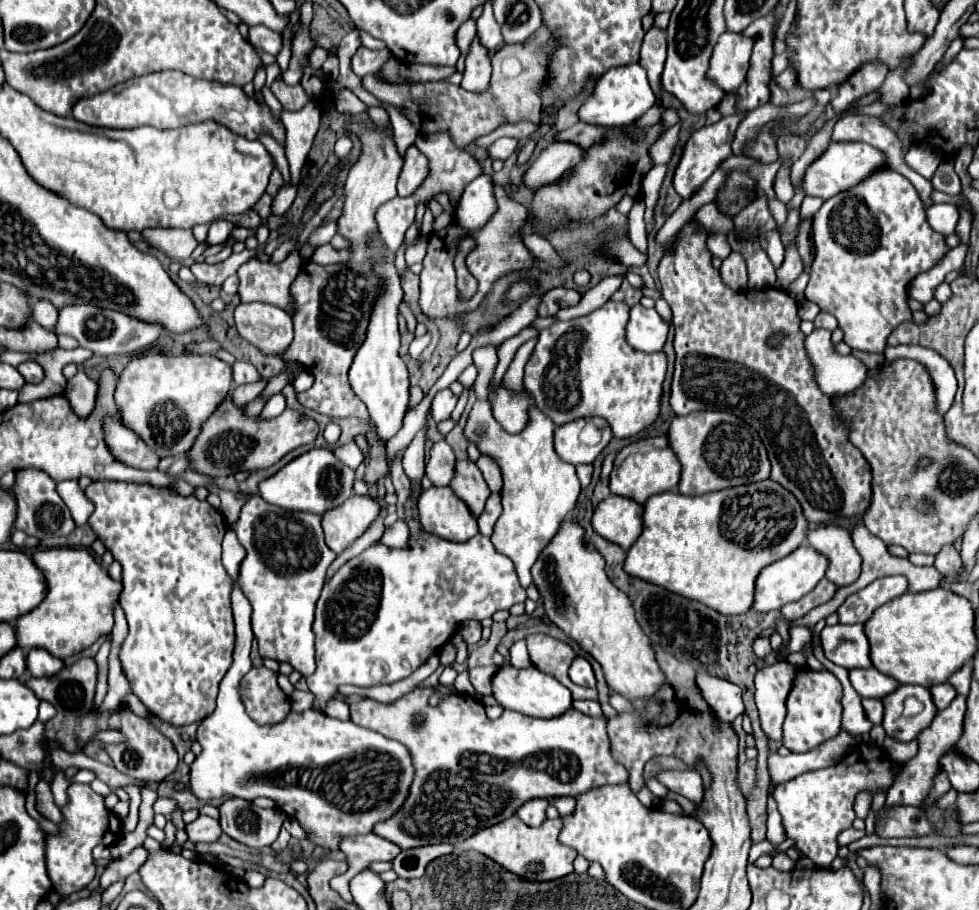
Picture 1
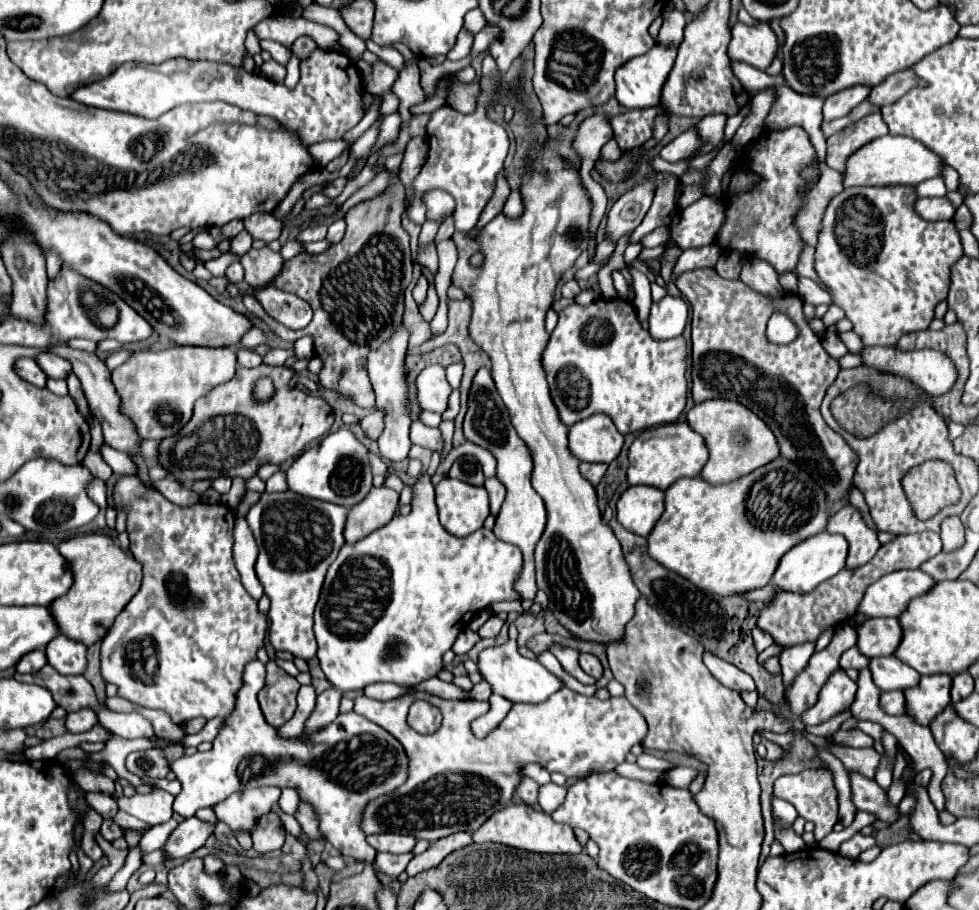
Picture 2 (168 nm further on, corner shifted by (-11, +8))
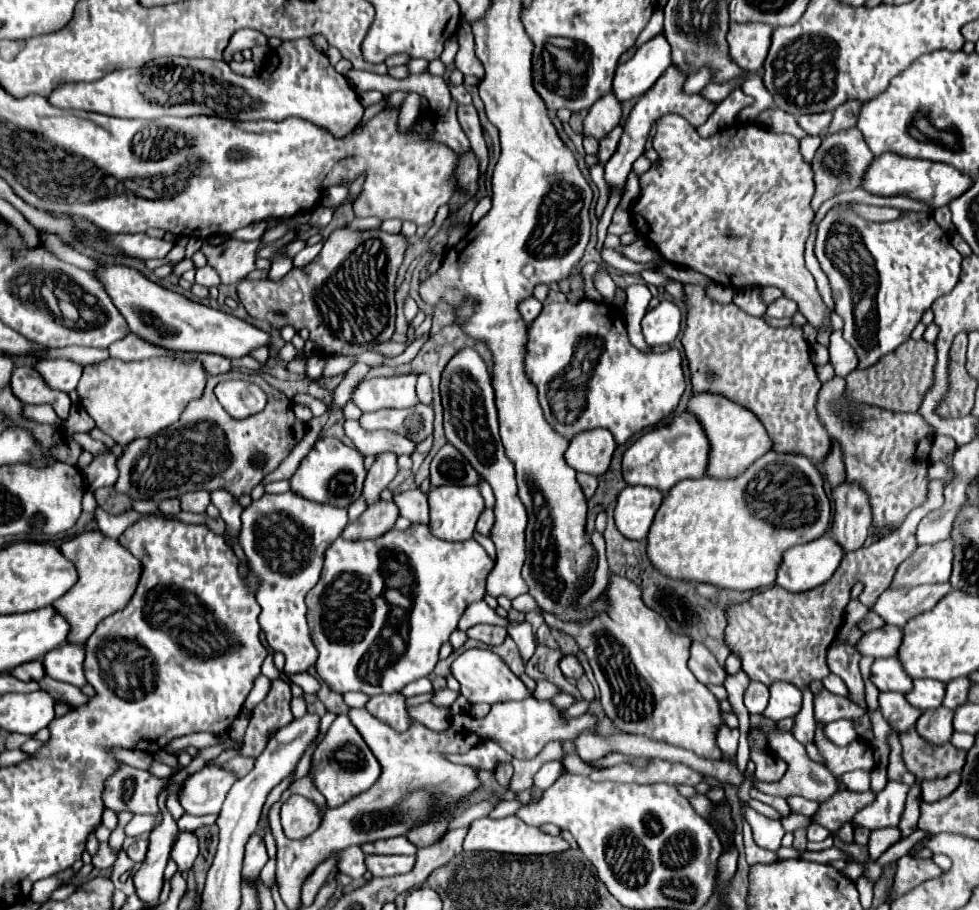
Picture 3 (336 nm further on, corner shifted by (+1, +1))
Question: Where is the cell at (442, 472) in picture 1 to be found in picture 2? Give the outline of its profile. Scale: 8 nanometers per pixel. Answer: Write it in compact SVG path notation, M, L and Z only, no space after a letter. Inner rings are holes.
M418 420L412 424L410 440L412 440L412 444L426 446L432 452L438 452L438 454L444 452L444 438L442 438L440 428L430 428L430 426L426 426L426 424L418 422Z

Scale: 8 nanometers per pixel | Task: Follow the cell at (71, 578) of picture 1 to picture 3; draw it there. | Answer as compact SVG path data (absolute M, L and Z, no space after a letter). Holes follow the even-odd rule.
M86 531L62 543L60 551L70 561L74 561L80 573L80 581L64 597L60 597L54 607L60 609L60 613L64 613L64 617L68 617L68 623L72 625L72 637L68 641L82 645L94 633L96 625L102 619L122 611L128 605L138 587L142 565L126 547L122 547L116 539L110 539L100 531Z

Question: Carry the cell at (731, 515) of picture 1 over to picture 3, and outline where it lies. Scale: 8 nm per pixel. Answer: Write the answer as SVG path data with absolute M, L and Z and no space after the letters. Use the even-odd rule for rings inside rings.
M768 451L738 477L720 481L704 475L700 479L680 481L672 487L664 495L648 533L648 557L652 557L660 573L668 573L668 577L680 577L692 583L712 583L738 591L760 589L774 585L786 549L822 537L828 525L830 501L822 487L822 475L812 461L798 453Z

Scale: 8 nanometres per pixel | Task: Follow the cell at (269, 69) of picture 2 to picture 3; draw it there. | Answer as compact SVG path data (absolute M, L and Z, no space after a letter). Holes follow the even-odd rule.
M230 61L228 63L230 65L230 69L234 71L234 73L240 73L240 75L246 75L246 77L252 77L252 75L256 75L256 65L252 63L252 61Z

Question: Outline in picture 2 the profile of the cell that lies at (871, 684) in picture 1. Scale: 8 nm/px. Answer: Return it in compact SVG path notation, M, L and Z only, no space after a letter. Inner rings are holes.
M896 656L872 658L870 672L874 684L880 690L906 690L910 686L916 686L920 680L920 674L908 664L900 662Z

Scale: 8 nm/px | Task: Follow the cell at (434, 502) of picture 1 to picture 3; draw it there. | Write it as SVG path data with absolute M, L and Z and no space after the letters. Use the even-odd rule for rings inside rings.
M476 485L434 487L428 493L428 501L430 501L430 531L438 539L446 541L470 539L476 521L484 511L484 499Z

